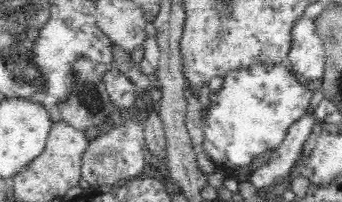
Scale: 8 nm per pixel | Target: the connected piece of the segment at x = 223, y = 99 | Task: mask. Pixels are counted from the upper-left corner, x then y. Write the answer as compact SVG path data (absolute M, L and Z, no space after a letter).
M283 64L256 65L227 74L222 88L209 95L211 105L203 125L205 153L219 171L233 173L235 167L247 169L255 159L277 149L285 141L289 127L307 113L313 88L316 86L305 87Z

